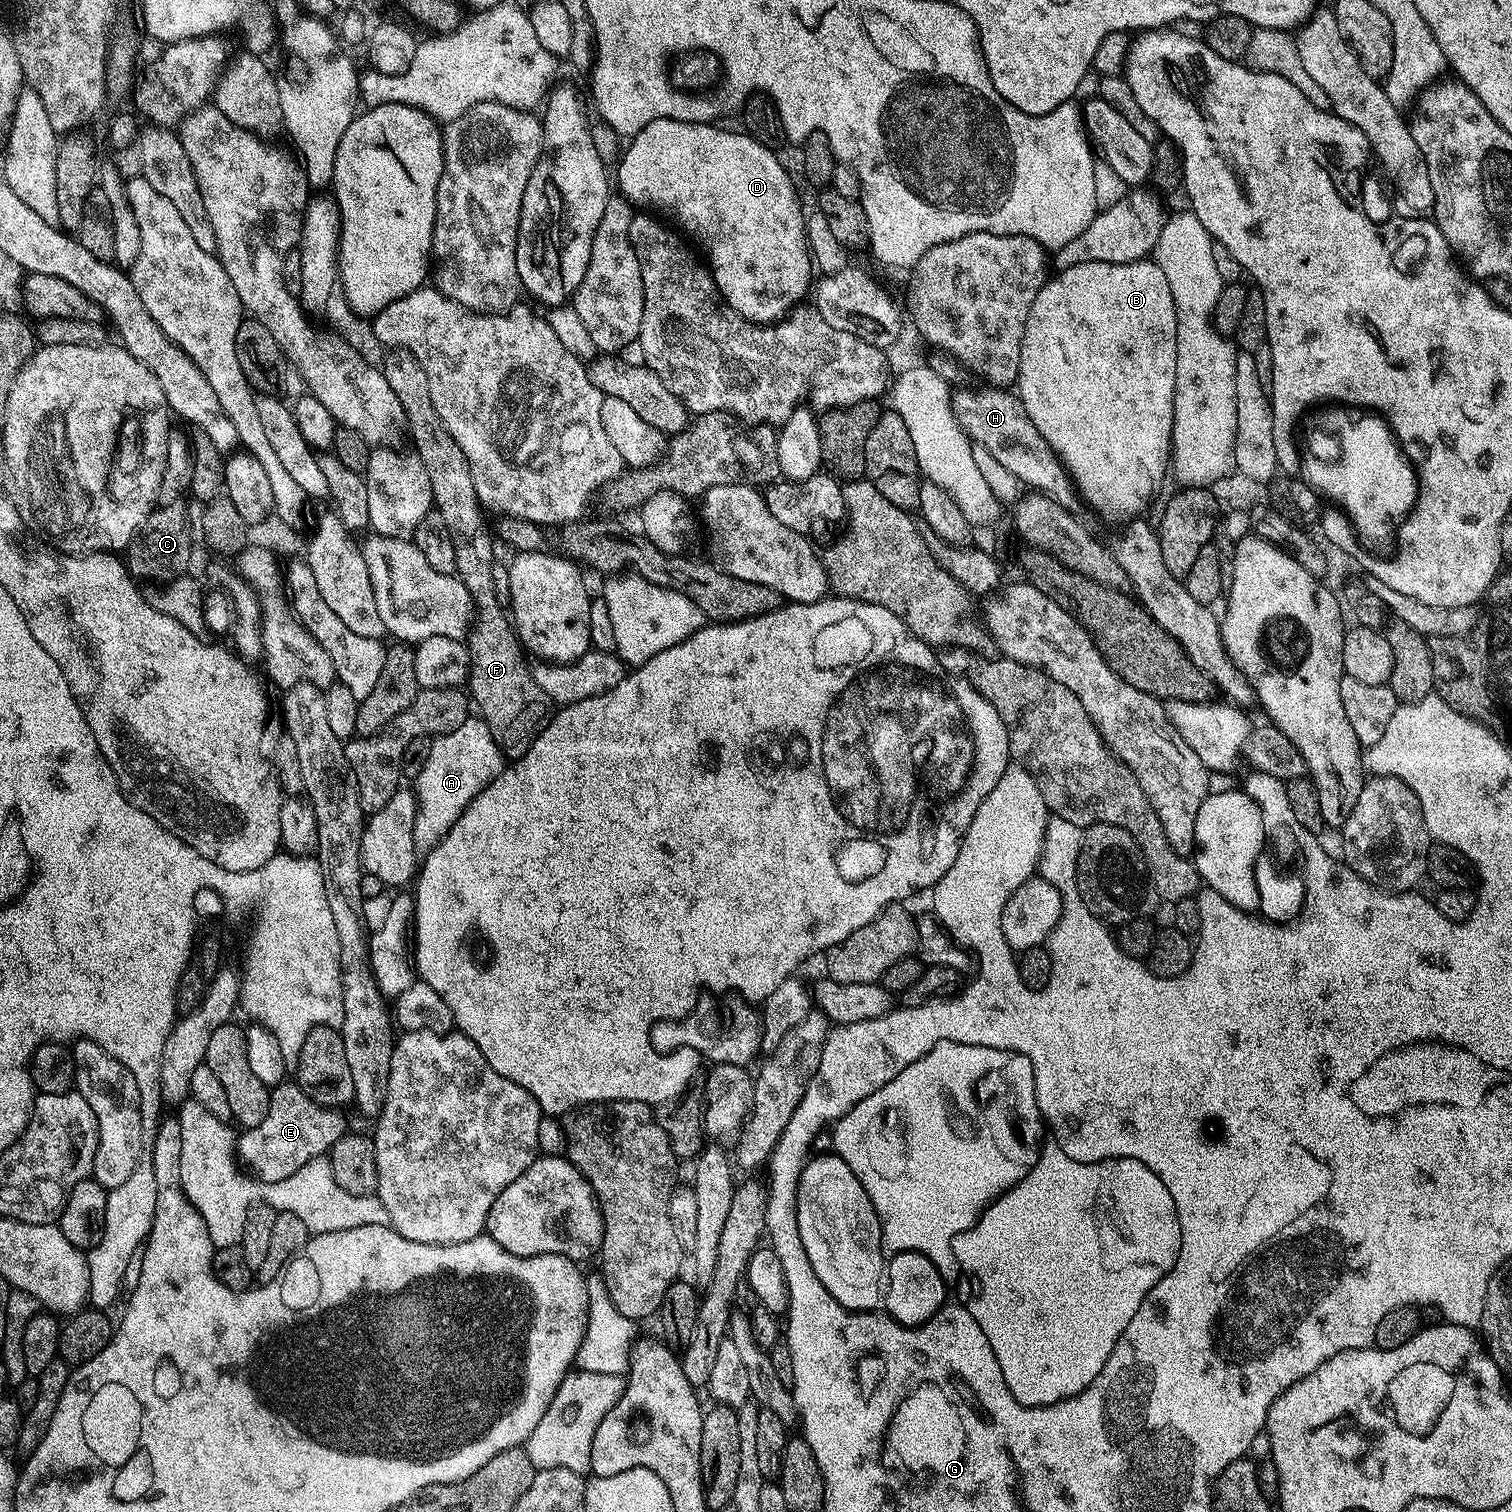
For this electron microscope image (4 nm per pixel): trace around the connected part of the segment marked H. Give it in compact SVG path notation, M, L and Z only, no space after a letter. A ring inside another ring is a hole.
M991 386L979 387L964 388L961 392L956 390L951 393L954 418L962 426L964 433L972 439L973 445L990 450L990 455L1001 466L1006 466L1006 470L1010 470L1010 474L1014 474L1014 478L1018 478L1021 485L1044 492L1063 508L1071 509L1072 496L1074 500L1071 477L1046 442L1046 438L1042 438L1034 422L1030 422L1026 410L1020 405L1019 395Z

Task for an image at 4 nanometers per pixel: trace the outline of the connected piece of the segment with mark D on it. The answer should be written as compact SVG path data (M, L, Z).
M658 118L654 122L650 122L650 126L646 126L642 129L641 132L639 132L638 135L631 137L627 141L628 149L624 152L624 157L620 160L620 165L617 166L616 172L614 168L614 180L616 183L616 180L618 183L620 183L620 188L618 188L619 195L623 196L625 200L631 202L633 205L639 206L641 204L641 209L644 210L655 210L657 213L665 212L668 216L673 216L674 219L677 220L678 223L681 224L682 227L685 228L688 232L693 232L694 235L697 236L698 239L700 239L700 244L702 247L704 247L703 255L706 257L706 264L707 267L710 269L712 273L712 280L716 283L716 288L720 291L720 295L724 301L725 304L730 305L742 318L746 318L750 322L754 322L755 324L760 323L771 323L779 318L782 318L788 314L793 308L797 307L801 303L800 300L803 298L804 294L807 292L809 293L810 290L810 284L808 288L808 282L812 278L812 272L814 273L814 265L812 262L812 254L808 250L808 239L806 238L806 234L804 233L804 222L806 219L806 212L805 209L800 209L800 196L798 193L796 193L796 188L794 185L792 185L792 180L790 177L788 177L788 172L786 169L784 169L784 164L782 161L779 160L778 157L776 157L777 153L773 151L773 149L770 149L766 147L762 142L758 142L753 138L753 136L749 136L747 132L743 130L737 130L737 132L731 132L728 128L716 128L717 125L715 123L710 124L691 124L690 122L678 122L677 120L671 120L670 118Z

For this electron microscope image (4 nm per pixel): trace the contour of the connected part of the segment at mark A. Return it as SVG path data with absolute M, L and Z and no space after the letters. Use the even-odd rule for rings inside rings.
M470 718L458 726L458 730L450 730L450 734L435 737L430 746L430 758L426 758L426 766L422 766L422 774L414 782L416 793L416 817L414 818L414 842L416 851L427 854L440 843L449 830L458 822L458 818L474 802L474 798L506 766L506 757L501 752L498 742L494 742L494 734L490 734L490 726L486 726L483 718Z

